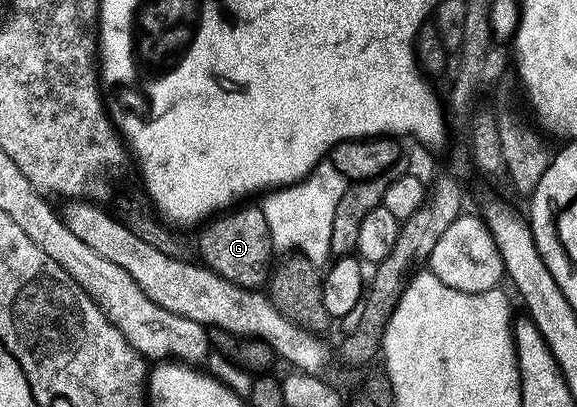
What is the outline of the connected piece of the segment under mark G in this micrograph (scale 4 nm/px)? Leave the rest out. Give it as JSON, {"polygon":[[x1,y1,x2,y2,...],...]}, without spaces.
{"polygon":[[243,202,230,210,224,210,210,217,198,229,198,259,221,278,239,287,259,290,269,279,273,267,273,249,262,207,258,203,251,203,255,202]]}

